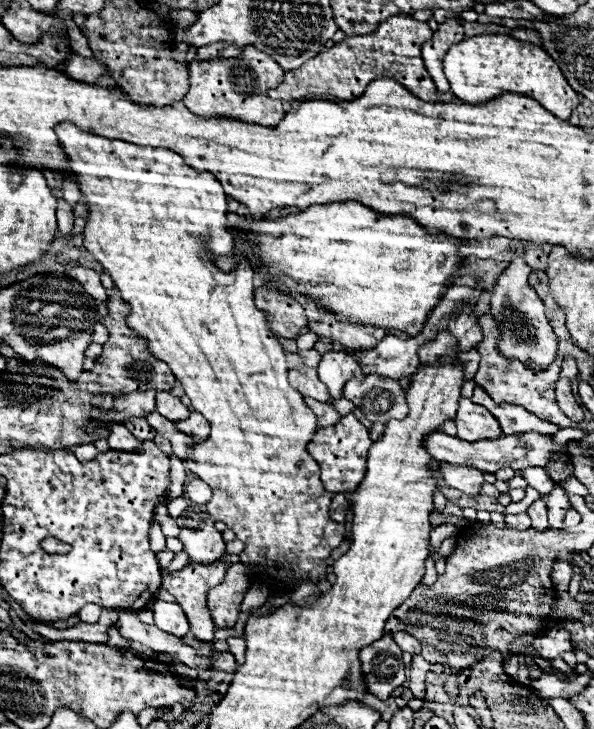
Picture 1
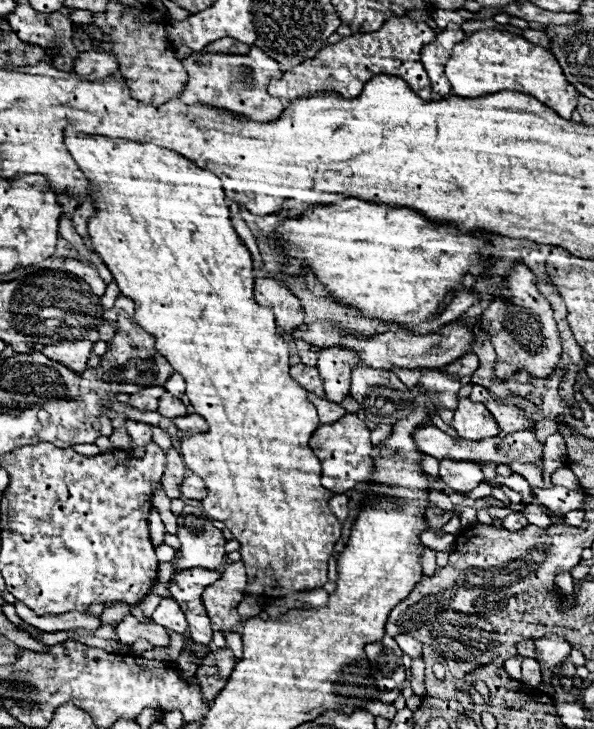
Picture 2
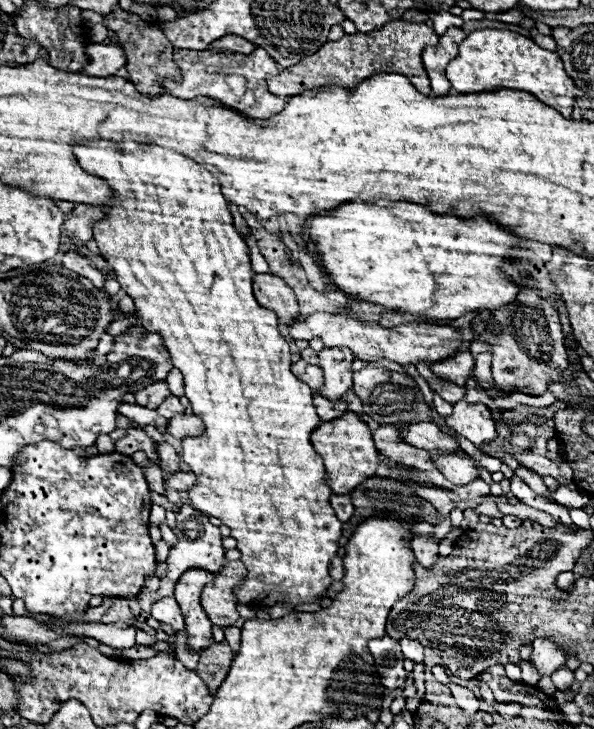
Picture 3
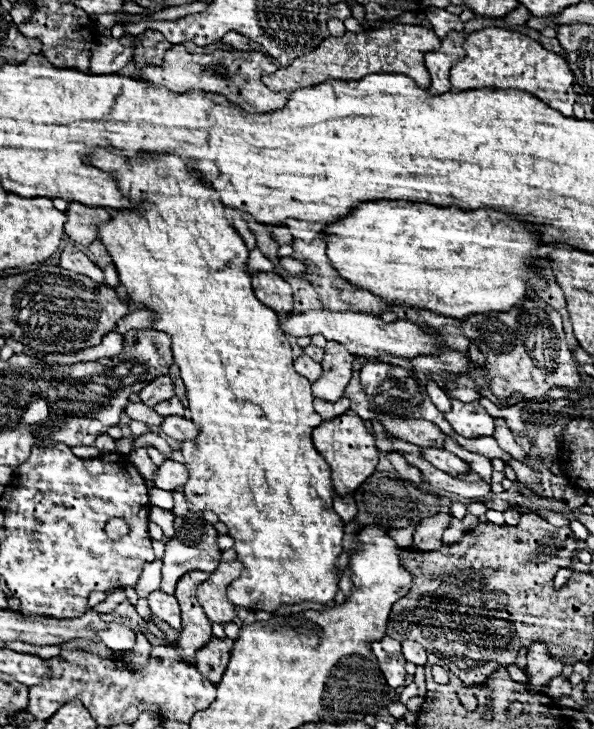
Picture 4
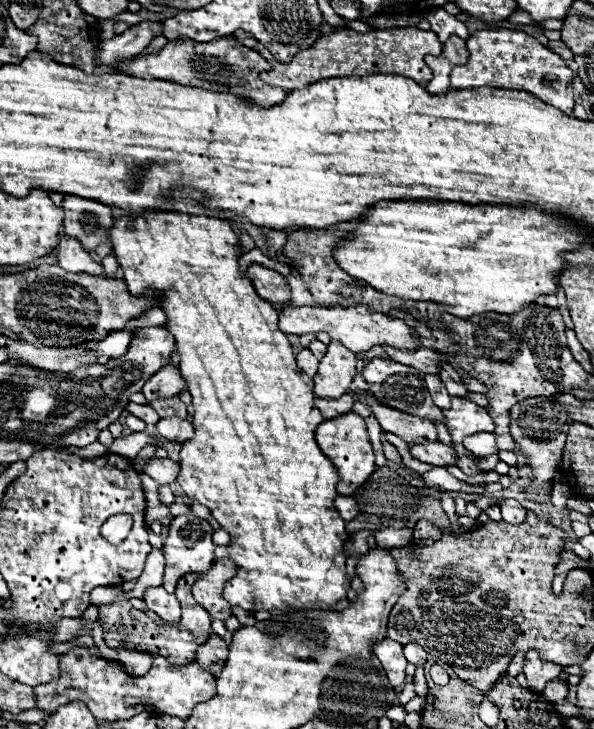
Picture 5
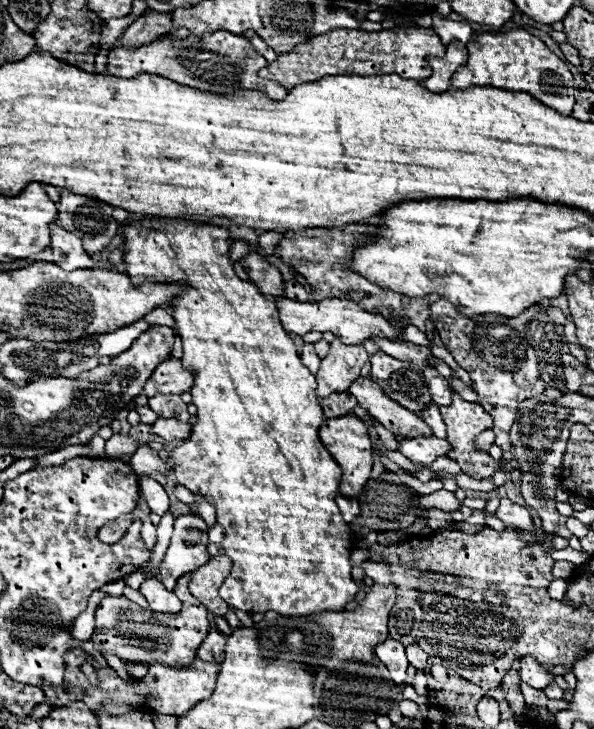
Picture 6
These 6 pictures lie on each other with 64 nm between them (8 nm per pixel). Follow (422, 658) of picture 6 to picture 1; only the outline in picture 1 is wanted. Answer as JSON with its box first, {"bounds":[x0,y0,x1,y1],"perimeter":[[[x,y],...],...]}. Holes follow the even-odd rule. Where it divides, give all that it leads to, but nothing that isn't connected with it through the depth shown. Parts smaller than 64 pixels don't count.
{"bounds":[394,632,422,654],"perimeter":[[[396,632],[396,636],[394,636],[394,640],[396,640],[396,644],[404,650],[404,652],[408,652],[408,654],[420,654],[420,650],[422,650],[422,646],[420,646],[420,642],[414,638],[414,636],[410,636],[408,632]]]}

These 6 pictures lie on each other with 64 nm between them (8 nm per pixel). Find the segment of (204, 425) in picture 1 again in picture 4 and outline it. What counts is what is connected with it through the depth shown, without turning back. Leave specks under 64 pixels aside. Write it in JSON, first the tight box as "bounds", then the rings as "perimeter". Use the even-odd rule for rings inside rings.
{"bounds":[160,416,198,440],"perimeter":[[[166,416],[164,422],[160,424],[160,430],[174,438],[174,440],[188,440],[188,438],[196,438],[198,436],[198,426],[192,420],[186,420],[182,416]]]}

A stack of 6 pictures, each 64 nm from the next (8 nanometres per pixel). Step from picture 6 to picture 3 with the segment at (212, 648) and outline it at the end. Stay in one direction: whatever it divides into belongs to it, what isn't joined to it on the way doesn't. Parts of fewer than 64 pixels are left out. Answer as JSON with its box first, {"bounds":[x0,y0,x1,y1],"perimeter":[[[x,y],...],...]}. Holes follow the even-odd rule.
{"bounds":[196,642,234,692],"perimeter":[[[212,642],[206,650],[200,652],[200,662],[196,672],[212,692],[216,692],[216,688],[222,684],[224,676],[228,674],[232,658],[234,652],[226,642]]]}

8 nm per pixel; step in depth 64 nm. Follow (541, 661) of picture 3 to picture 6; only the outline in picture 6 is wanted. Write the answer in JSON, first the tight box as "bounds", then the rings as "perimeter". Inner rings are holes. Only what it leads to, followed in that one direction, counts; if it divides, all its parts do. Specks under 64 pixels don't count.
{"bounds":[518,656,552,690],"perimeter":[[[524,656],[524,658],[520,660],[518,674],[520,674],[522,682],[526,682],[528,686],[538,688],[538,690],[546,688],[546,686],[548,686],[548,682],[552,680],[552,678],[550,678],[550,674],[548,674],[548,670],[546,670],[546,668],[542,668],[542,666],[532,658],[532,656]]]}

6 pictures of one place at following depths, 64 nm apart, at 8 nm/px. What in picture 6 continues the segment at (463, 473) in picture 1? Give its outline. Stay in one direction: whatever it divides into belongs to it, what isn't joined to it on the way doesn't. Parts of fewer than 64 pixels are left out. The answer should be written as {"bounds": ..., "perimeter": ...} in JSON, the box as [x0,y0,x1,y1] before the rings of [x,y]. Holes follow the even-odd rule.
{"bounds":[398,436,452,464],"perimeter":[[[418,436],[418,438],[402,438],[398,442],[398,450],[418,464],[432,464],[438,456],[446,456],[452,446],[446,438],[436,436]]]}

